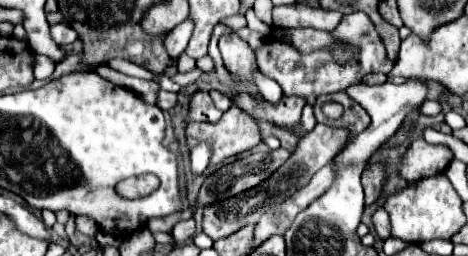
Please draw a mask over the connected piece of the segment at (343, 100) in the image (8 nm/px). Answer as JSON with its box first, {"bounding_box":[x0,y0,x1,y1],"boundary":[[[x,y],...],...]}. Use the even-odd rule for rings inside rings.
{"bounding_box":[314,91,370,141],"boundary":[[[338,91],[338,93],[334,93],[334,95],[322,95],[322,99],[318,97],[318,101],[316,101],[316,105],[314,105],[314,115],[316,115],[316,119],[318,119],[320,123],[332,125],[332,127],[346,127],[346,129],[350,129],[348,141],[350,141],[352,137],[356,137],[360,131],[364,131],[364,129],[370,125],[368,113],[366,113],[356,101],[352,101],[352,99],[346,95],[346,91]],[[328,101],[336,101],[336,103],[340,103],[340,105],[344,107],[344,113],[342,113],[340,119],[320,117],[320,105],[322,105],[322,103],[328,103]]]}

